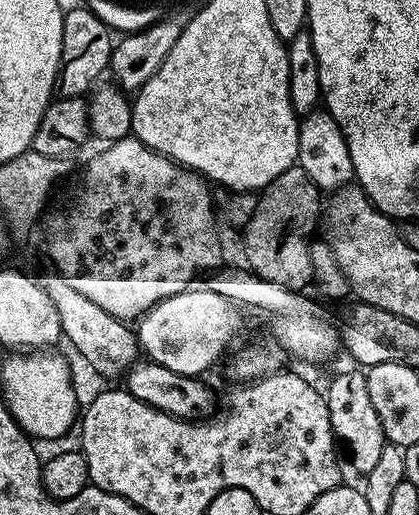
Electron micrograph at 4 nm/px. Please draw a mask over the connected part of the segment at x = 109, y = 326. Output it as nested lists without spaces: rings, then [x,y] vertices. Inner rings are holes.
[[[53,269],[49,271],[39,282],[44,292],[51,298],[51,303],[55,305],[56,312],[59,313],[64,340],[73,343],[104,380],[109,381],[111,377],[122,376],[139,351],[136,332],[124,320],[111,317],[105,309],[76,292],[60,272]]]

